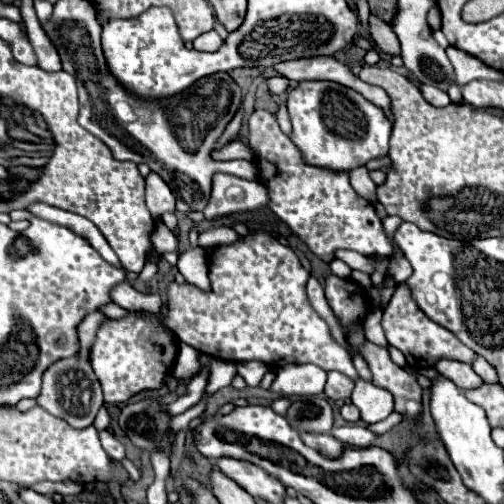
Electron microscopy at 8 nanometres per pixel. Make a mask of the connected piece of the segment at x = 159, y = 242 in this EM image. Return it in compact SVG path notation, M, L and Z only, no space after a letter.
M157 223L153 235L155 235L157 253L167 253L167 251L175 251L177 249L177 237L175 237L173 231L169 231L165 227L165 223Z

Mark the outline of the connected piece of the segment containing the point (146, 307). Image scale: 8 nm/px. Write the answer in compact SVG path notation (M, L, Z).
M127 281L113 287L111 299L113 299L113 303L117 303L119 307L123 307L123 309L127 309L131 313L139 313L139 311L141 313L143 311L159 313L161 307L163 307L163 301L161 301L161 297L157 293L155 295L143 295L143 293L135 291Z

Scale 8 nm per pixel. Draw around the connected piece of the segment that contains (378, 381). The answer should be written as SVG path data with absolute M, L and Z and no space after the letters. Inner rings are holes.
M367 341L365 347L361 347L359 351L373 371L373 383L377 387L387 389L395 397L395 411L403 413L407 419L417 417L421 413L423 393L421 385L417 383L417 377L395 365L385 347Z

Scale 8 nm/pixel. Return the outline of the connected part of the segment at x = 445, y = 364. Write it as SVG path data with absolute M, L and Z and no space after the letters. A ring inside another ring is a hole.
M441 359L441 361L435 365L435 369L437 369L443 377L451 379L451 381L461 389L461 391L477 389L477 387L483 383L483 379L481 379L473 369L471 369L471 365L461 363L461 361Z

